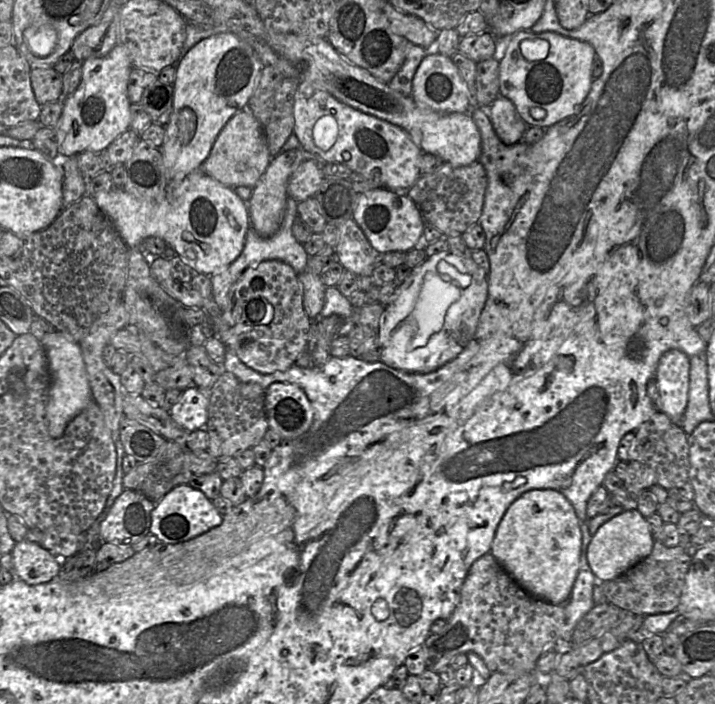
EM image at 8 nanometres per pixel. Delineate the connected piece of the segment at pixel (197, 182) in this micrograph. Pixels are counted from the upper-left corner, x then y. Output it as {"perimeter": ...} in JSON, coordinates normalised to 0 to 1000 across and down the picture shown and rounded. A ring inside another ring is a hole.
{"perimeter":[[[280,240],[271,241],[253,257],[238,257],[228,286],[197,284],[162,266],[137,273],[129,281],[180,352],[196,351],[197,344],[210,335],[228,338],[260,375],[288,391],[309,386],[331,368],[340,357],[345,328],[351,321],[347,291],[327,268],[310,263]]]}

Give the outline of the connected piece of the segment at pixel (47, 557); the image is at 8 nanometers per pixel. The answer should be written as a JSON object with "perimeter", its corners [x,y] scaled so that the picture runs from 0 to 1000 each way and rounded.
{"perimeter":[[[36,766],[22,770],[17,784],[20,825],[39,831],[60,831],[80,824],[87,794],[53,771]]]}

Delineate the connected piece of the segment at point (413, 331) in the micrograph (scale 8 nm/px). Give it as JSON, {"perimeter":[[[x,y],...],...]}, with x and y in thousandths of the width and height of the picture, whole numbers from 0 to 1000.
{"perimeter":[[[624,357],[596,366],[538,435],[530,462],[531,513],[578,530],[601,530],[621,520],[662,480],[681,418],[681,388],[656,361]]]}

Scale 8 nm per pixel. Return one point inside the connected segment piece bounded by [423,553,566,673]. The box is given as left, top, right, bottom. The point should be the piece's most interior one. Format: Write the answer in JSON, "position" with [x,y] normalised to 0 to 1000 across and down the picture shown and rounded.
{"position":[710,892]}

